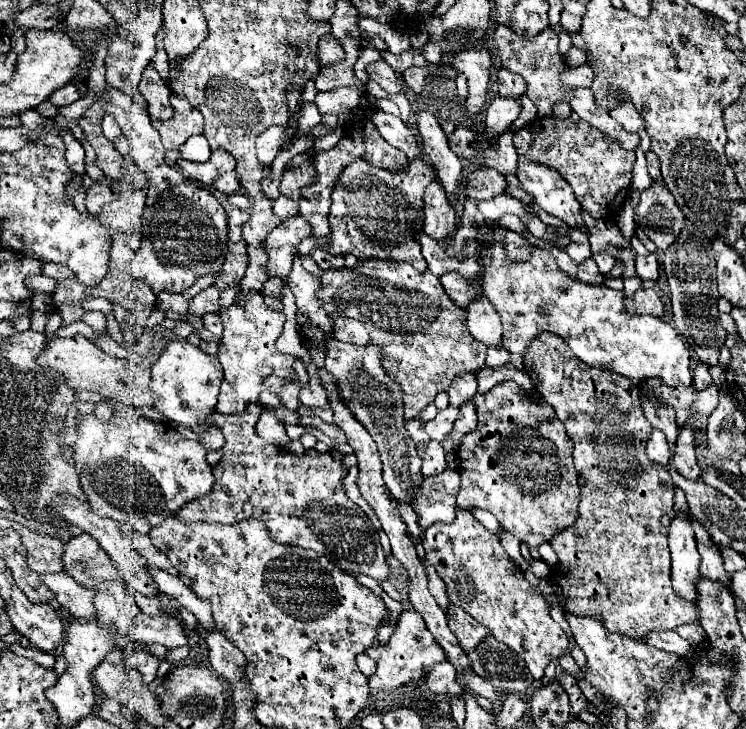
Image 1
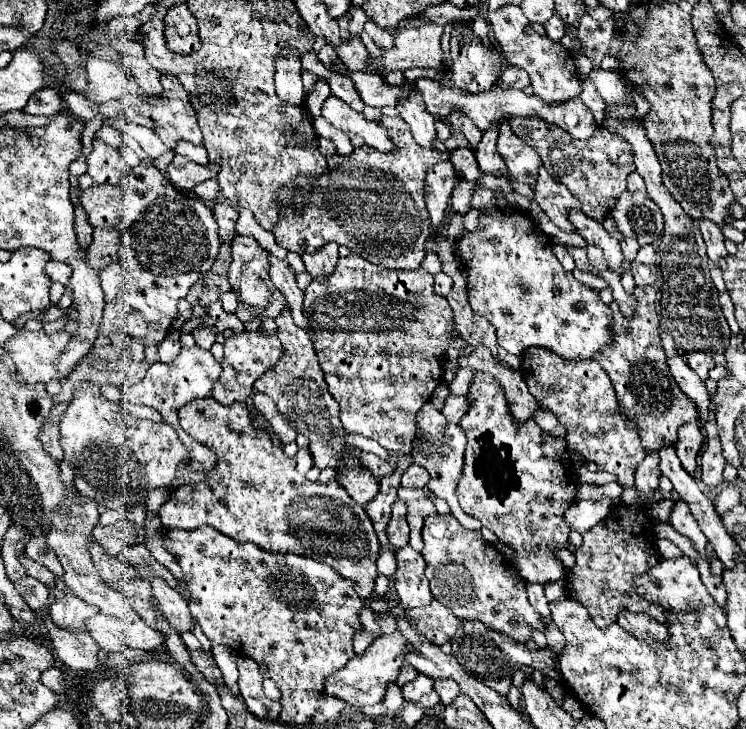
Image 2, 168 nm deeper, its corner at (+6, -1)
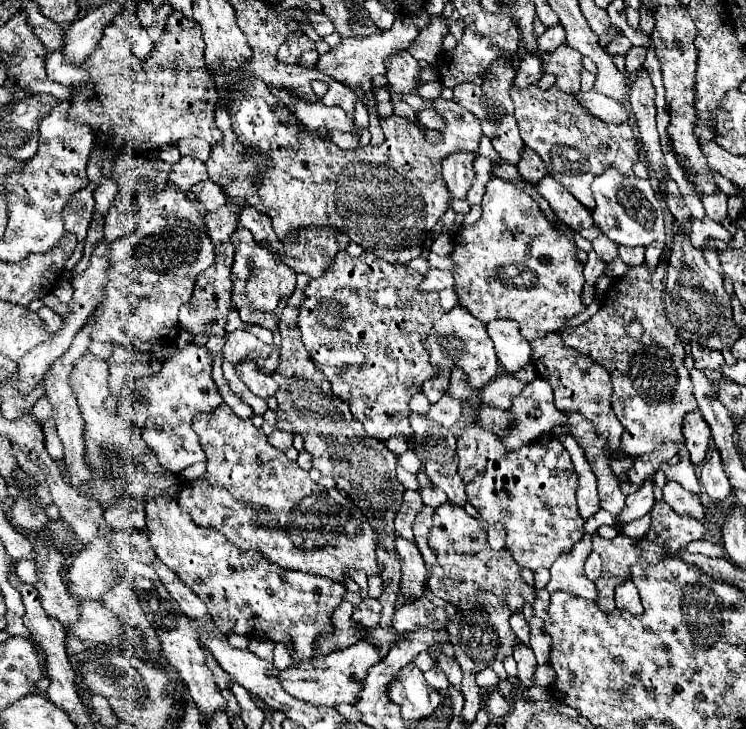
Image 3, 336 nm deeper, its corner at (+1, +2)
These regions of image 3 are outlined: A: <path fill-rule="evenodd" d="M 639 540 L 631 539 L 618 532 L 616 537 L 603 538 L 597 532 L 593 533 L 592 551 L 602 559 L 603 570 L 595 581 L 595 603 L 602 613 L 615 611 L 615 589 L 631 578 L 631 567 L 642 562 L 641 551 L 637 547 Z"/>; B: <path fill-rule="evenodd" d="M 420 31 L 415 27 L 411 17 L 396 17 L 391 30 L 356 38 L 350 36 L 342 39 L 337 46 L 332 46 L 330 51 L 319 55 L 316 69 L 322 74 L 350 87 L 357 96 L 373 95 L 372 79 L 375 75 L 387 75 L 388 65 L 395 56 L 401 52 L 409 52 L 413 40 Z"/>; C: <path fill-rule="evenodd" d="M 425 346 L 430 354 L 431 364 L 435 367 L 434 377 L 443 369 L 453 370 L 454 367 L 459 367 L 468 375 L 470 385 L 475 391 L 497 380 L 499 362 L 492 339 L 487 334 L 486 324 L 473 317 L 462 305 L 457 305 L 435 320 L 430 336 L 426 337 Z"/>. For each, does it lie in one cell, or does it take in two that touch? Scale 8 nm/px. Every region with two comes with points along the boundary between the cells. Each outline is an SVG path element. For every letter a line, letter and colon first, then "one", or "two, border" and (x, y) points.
A: one
B: one
C: one

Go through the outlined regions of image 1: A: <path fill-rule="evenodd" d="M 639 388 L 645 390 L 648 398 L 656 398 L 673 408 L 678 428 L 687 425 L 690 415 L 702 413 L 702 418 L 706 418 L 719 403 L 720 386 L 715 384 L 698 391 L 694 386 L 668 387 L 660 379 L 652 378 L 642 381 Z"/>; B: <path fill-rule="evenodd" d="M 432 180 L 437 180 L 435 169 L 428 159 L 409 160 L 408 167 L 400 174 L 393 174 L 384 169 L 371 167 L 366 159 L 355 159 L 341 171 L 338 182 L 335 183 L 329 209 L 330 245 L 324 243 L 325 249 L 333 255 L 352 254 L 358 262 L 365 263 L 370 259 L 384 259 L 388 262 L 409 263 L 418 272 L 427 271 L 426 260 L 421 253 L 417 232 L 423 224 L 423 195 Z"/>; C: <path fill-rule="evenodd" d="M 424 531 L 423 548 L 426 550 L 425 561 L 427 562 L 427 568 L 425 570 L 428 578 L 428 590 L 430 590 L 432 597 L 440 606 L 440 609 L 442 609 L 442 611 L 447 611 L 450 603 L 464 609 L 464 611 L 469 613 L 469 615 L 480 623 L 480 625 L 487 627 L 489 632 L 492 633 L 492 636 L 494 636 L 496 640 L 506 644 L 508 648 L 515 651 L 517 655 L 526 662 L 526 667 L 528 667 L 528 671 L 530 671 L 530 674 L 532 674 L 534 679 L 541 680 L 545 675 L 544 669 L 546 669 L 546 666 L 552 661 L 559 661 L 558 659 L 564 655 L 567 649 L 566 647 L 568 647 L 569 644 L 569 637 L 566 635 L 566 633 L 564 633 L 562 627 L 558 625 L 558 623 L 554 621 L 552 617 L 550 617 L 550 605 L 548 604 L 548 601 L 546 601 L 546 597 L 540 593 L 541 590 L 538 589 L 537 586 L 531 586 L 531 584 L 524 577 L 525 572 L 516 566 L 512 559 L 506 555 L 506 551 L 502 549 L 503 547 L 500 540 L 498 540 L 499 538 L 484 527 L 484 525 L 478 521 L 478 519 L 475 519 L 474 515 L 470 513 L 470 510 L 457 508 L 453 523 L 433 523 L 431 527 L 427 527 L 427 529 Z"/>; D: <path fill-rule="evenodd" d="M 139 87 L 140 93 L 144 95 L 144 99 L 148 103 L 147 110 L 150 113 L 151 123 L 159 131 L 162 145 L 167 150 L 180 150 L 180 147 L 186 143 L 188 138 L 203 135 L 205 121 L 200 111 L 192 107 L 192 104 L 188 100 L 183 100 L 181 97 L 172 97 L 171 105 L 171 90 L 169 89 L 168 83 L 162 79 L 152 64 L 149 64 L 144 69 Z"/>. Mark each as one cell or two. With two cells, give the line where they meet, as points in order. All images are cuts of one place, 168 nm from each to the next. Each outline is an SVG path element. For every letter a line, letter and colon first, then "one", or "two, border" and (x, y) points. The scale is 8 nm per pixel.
A: one
B: one
C: two, border (427, 564), (429, 563), (435, 568), (435, 571), (443, 581), (450, 602)
D: two, border (172, 105), (173, 114), (171, 117), (166, 121), (156, 121), (153, 124)

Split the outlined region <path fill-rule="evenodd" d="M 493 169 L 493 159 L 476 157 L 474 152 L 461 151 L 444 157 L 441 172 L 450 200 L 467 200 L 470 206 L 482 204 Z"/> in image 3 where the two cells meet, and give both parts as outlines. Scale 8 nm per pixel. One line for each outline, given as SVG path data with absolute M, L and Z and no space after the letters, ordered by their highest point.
M461 151L444 157L442 179L448 189L450 200L466 200L467 193L475 178L474 152Z
M478 155L474 159L475 178L467 193L467 202L470 206L482 204L482 198L486 191L486 187L493 177L493 169L495 169L495 161L489 157Z

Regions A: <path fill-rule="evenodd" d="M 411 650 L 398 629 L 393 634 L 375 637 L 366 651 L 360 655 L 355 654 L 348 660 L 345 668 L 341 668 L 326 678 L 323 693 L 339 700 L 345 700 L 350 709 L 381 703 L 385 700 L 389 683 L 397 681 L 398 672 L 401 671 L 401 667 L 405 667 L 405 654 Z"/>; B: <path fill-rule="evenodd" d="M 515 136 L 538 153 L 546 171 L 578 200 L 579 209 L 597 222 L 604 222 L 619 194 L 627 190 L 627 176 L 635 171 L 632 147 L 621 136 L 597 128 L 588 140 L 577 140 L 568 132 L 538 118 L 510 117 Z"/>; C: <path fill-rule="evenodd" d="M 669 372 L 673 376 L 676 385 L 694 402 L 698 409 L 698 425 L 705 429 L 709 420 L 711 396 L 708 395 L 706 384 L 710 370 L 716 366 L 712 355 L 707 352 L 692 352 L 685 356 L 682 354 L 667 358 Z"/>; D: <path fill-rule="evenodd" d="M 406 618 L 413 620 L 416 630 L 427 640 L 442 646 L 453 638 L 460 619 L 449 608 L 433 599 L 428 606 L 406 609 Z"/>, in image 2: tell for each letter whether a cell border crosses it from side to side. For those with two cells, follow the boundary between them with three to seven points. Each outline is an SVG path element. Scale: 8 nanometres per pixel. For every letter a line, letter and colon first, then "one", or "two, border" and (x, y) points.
A: one
B: one
C: two, border (684, 356), (683, 358), (687, 365), (703, 381)
D: one

